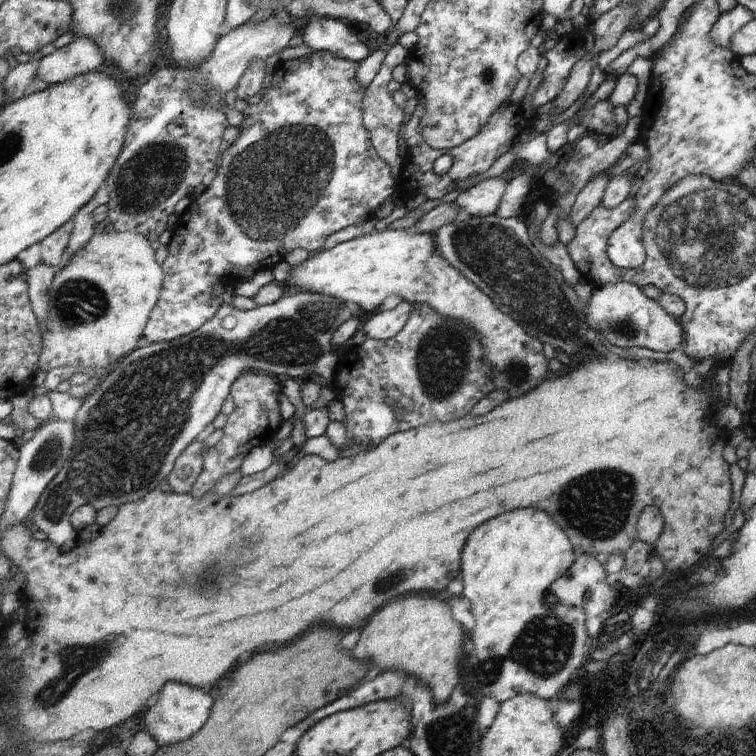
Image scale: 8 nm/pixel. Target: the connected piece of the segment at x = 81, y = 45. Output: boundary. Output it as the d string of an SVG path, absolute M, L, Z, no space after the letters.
M83 37L44 57L36 78L58 85L97 70L105 62L102 49L90 39Z

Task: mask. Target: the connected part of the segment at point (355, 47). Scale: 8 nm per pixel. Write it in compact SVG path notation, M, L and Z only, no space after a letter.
M313 15L308 20L302 38L313 51L334 52L337 56L358 63L372 53L349 30L347 22L341 19Z

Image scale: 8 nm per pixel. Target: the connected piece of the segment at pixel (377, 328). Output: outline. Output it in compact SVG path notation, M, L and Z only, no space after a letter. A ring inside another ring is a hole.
M402 301L397 307L388 311L379 311L373 315L363 326L363 330L369 339L389 340L397 336L414 309L409 301Z

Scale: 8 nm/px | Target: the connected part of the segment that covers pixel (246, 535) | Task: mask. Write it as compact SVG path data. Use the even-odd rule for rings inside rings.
M601 356L587 358L585 359L587 364L584 362L569 374L545 380L533 392L509 400L507 404L495 408L487 416L479 418L467 416L463 417L463 420L457 419L448 423L437 421L410 431L401 431L385 439L372 451L349 458L340 456L335 462L325 460L319 455L305 455L293 461L294 467L289 472L284 472L263 488L241 496L218 495L211 492L197 498L191 494L165 493L163 490L155 489L135 502L122 504L118 507L116 516L109 522L109 526L101 528L101 536L91 542L79 544L70 551L58 547L50 538L36 540L33 538L32 529L25 525L8 529L1 538L1 552L12 560L16 570L24 572L23 585L17 594L23 601L38 604L30 606L31 610L27 609L25 621L28 638L33 646L13 655L21 666L19 664L12 666L18 667L23 672L17 696L19 700L17 720L21 724L27 722L25 734L29 736L29 744L23 746L21 750L29 750L35 742L59 742L63 738L69 740L77 732L89 728L91 730L113 728L115 724L133 718L143 706L151 702L149 698L153 694L154 699L161 692L161 688L169 680L181 680L193 686L207 686L211 682L217 682L247 650L251 652L267 642L277 644L291 642L299 634L307 632L311 626L319 624L319 620L321 624L333 622L337 626L357 628L357 622L363 626L363 622L367 622L373 616L373 612L377 612L395 596L411 594L411 590L441 595L439 590L445 592L445 586L448 587L455 578L461 576L461 550L465 548L465 542L471 536L471 532L479 528L483 522L509 510L535 506L549 512L549 516L553 516L553 520L557 520L557 524L561 524L561 528L569 532L569 540L573 540L571 545L578 553L595 556L623 554L635 540L634 526L639 513L646 506L657 507L663 519L663 528L653 544L652 555L659 556L667 571L693 568L707 556L707 550L713 539L724 528L723 518L725 512L729 510L731 500L729 465L721 457L729 431L715 423L715 415L722 403L713 381L710 387L704 386L701 378L700 385L691 387L682 380L685 371L673 361L648 361L648 364L643 366L639 360L633 359Z

